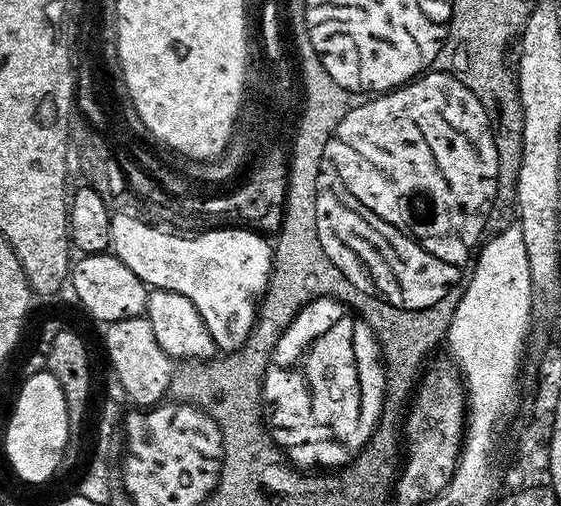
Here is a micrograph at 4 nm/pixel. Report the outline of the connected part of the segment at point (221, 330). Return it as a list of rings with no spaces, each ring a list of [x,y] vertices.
[[[115,212],[110,219],[110,248],[125,267],[150,289],[167,289],[192,299],[204,319],[215,346],[222,351],[239,349],[254,329],[256,306],[270,284],[272,245],[261,232],[250,228],[220,227],[185,237],[146,225],[133,212]]]

